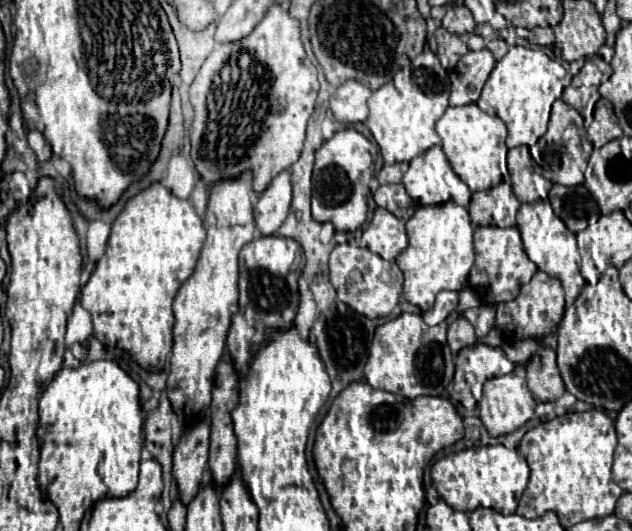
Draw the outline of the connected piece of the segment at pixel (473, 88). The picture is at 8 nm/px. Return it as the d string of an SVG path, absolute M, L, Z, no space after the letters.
M489 49L469 51L457 63L451 75L449 105L469 105L481 95L481 89L495 67L495 57Z

